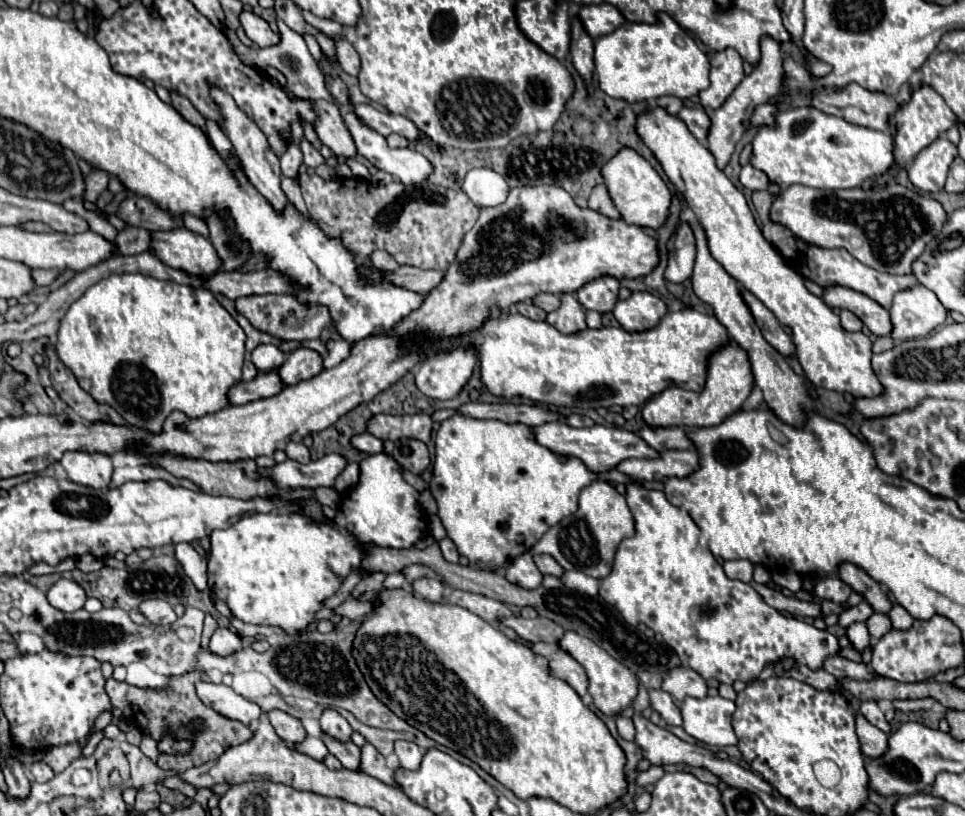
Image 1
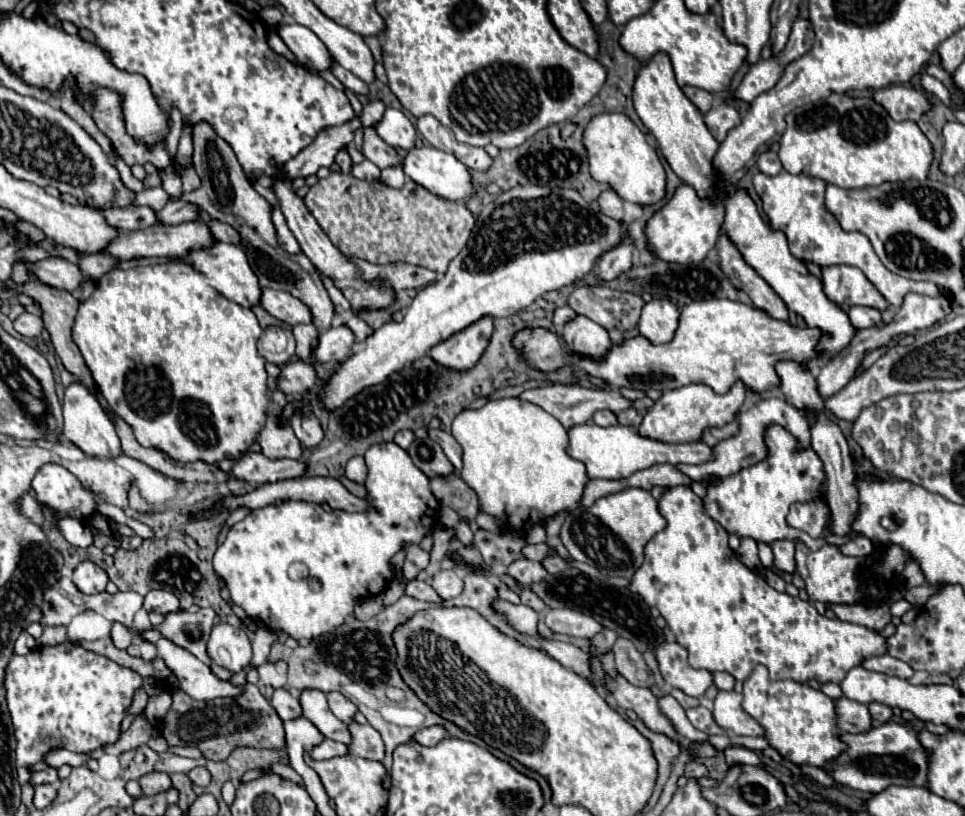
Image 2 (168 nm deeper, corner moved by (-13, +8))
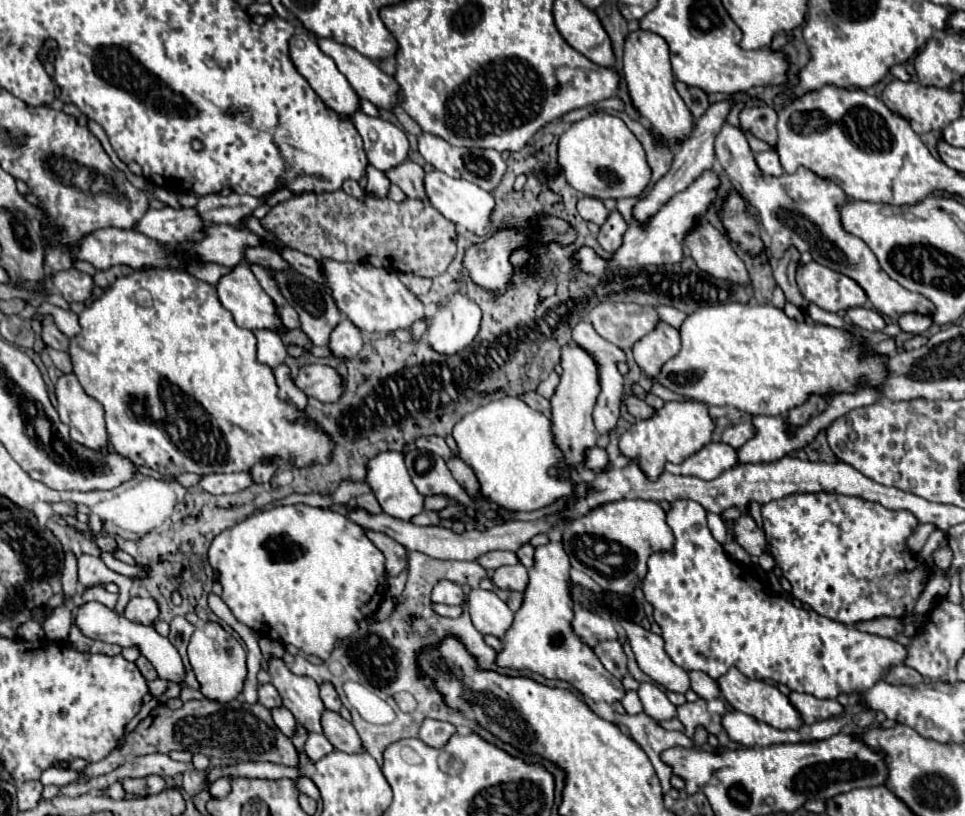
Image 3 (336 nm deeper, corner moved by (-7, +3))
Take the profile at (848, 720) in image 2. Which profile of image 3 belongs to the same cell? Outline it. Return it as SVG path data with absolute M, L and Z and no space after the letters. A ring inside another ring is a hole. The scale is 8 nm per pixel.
M791 693L789 701L801 713L801 717L807 725L845 713L845 707L835 699L817 699L817 697L805 695L805 693Z

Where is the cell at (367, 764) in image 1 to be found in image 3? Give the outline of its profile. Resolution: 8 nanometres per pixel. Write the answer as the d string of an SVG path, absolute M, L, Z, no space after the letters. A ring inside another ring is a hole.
M325 711L321 717L323 735L331 741L331 745L337 751L343 753L365 753L365 747L361 747L361 737L357 735L357 729L353 723L345 721L339 713Z

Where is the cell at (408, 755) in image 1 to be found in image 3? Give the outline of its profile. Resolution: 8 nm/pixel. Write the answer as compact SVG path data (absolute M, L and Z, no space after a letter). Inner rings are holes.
M425 719L421 729L419 729L419 739L433 747L433 749L441 749L449 737L455 733L455 727L451 723L445 721L435 721L435 719Z

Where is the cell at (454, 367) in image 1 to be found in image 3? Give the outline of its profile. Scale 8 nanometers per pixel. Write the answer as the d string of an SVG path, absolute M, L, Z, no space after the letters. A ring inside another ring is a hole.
M457 293L439 307L427 327L425 341L441 355L457 355L475 341L481 329L481 309L469 297Z

